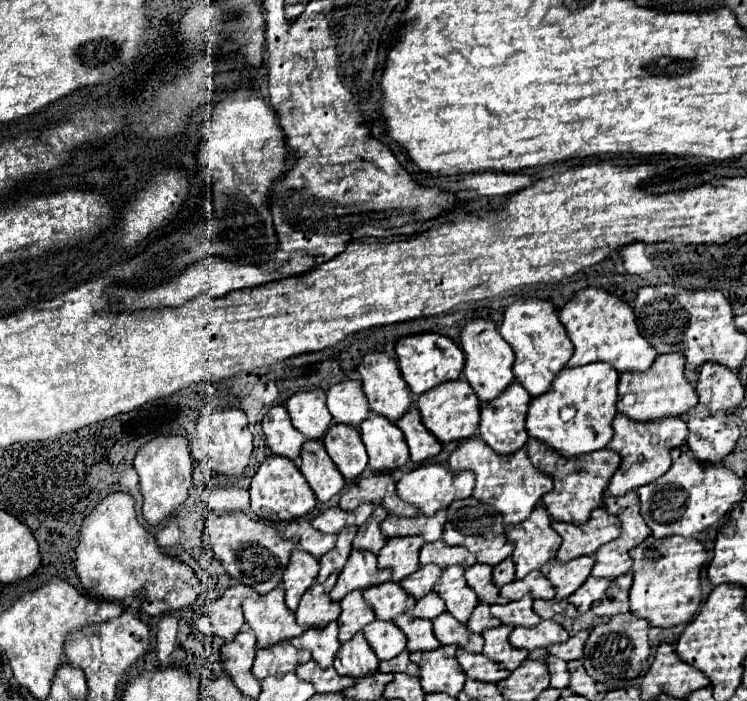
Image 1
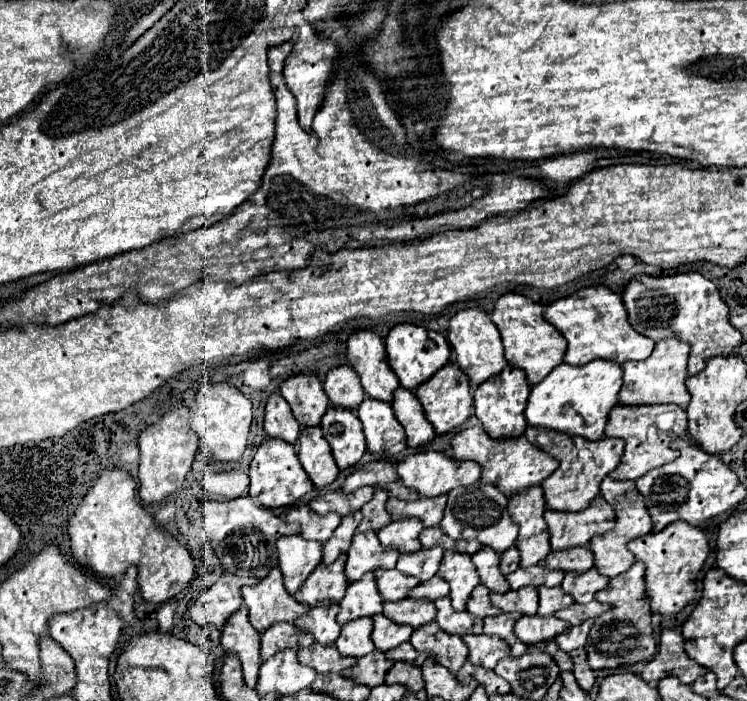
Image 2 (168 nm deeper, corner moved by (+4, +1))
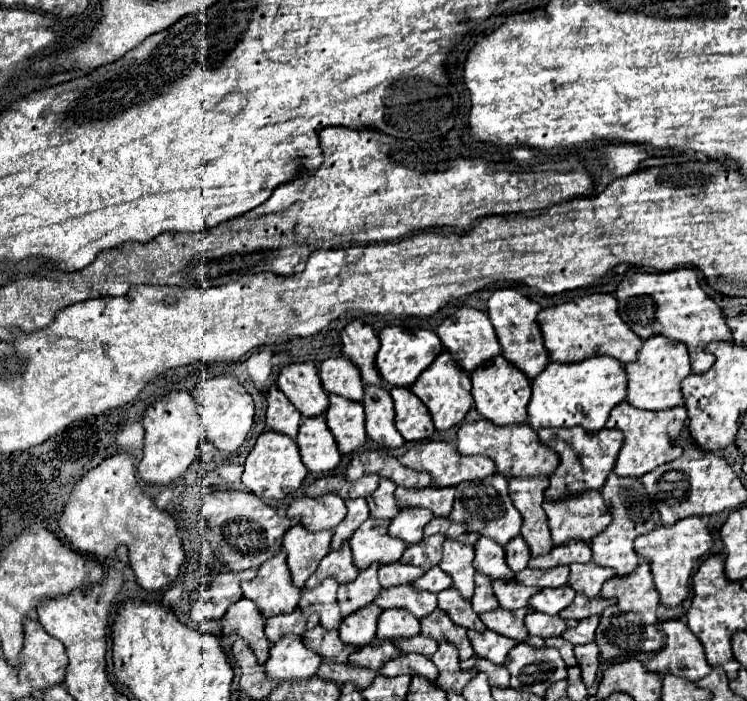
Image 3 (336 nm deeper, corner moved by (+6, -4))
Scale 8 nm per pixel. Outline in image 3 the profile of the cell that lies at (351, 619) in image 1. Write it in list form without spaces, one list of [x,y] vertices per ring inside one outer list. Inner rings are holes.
[[[370,565],[368,569],[360,571],[354,581],[350,581],[348,585],[340,585],[338,603],[344,615],[350,615],[352,611],[372,603],[382,591],[382,585],[378,583],[378,567],[380,565]]]

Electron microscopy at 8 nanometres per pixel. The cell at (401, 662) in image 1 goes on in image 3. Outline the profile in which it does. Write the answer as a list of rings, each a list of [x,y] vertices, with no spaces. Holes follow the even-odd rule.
[[[416,635],[416,637],[408,639],[408,641],[396,641],[396,643],[398,643],[396,647],[400,651],[420,653],[420,655],[426,655],[426,657],[430,657],[438,649],[438,643],[432,641],[432,639],[428,639],[428,637],[424,637],[424,635]]]

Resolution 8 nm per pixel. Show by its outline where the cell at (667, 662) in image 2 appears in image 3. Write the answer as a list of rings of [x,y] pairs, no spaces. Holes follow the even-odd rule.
[[[678,619],[666,621],[664,633],[664,649],[658,651],[646,665],[650,671],[656,671],[660,675],[674,673],[688,681],[698,681],[712,671],[712,667],[706,661],[702,641],[694,637],[686,623]]]

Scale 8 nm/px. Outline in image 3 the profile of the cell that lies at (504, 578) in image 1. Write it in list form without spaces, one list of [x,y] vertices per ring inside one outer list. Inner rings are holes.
[[[516,535],[512,541],[508,541],[508,545],[506,545],[504,549],[506,549],[508,567],[510,567],[514,573],[522,571],[522,569],[528,565],[528,561],[530,561],[528,545],[526,545],[526,541],[524,541],[520,535]]]

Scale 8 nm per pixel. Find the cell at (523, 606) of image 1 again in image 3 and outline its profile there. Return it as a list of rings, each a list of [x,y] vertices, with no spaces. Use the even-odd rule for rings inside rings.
[[[508,579],[508,581],[492,581],[494,585],[494,593],[500,601],[500,607],[504,609],[522,609],[528,605],[528,599],[540,591],[540,587],[526,587],[520,585],[516,579]]]

